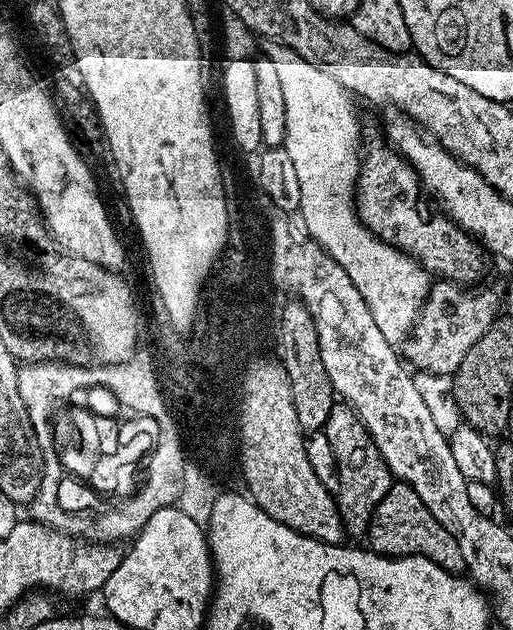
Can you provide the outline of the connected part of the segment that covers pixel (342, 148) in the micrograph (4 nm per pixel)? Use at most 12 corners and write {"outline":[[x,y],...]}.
{"outline":[[285,44],[282,148],[307,235],[400,346],[430,274],[356,217],[353,93]]}

